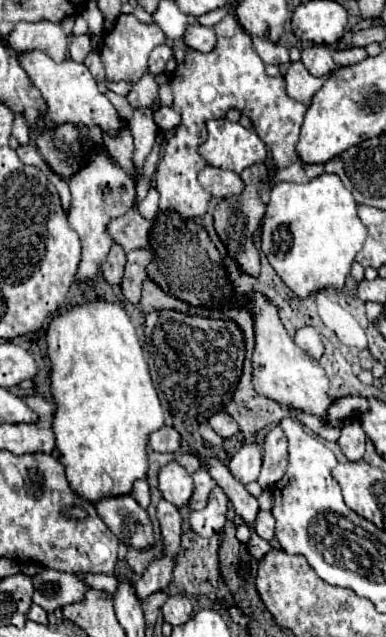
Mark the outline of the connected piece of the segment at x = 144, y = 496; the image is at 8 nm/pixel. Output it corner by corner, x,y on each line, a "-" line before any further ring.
142,478
142,480
136,480
134,482
134,488
130,492
130,496
142,506
142,508
148,508
150,504
150,492
148,492
148,482

